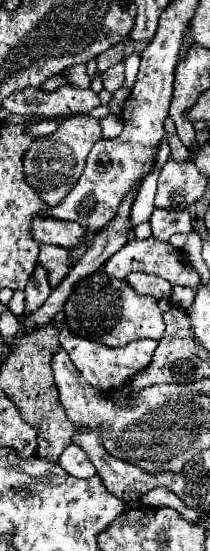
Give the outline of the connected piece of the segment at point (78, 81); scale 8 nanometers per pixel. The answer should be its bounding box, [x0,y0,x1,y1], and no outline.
[63,64,91,88]

